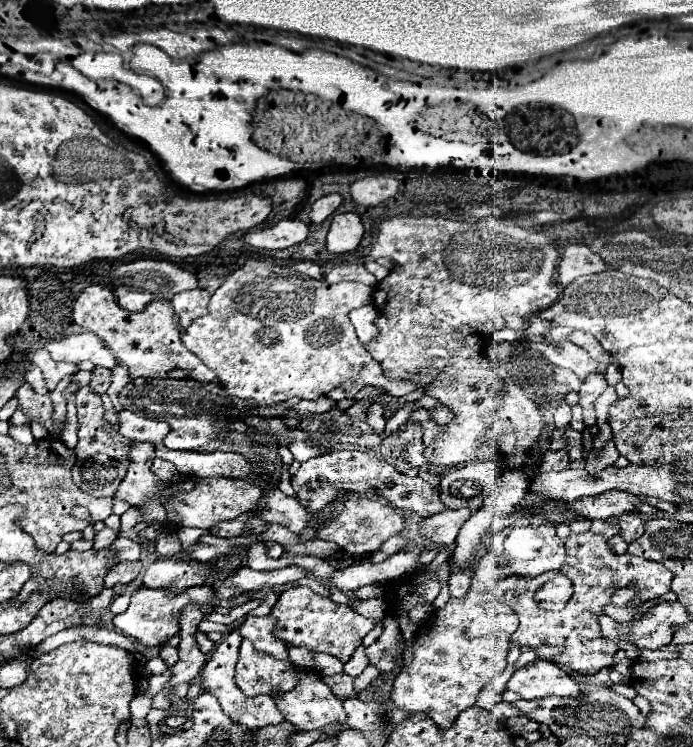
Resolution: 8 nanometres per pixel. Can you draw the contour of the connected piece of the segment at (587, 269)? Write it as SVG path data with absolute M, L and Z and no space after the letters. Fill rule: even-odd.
M582 243L568 245L564 249L564 255L562 255L562 261L558 267L558 281L566 287L580 275L602 273L608 267L610 265L598 253L594 253L588 245L582 245Z

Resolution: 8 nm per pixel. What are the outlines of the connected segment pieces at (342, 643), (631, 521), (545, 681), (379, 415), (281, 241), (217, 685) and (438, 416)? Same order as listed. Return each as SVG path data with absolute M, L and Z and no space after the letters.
M310 587L286 589L276 601L272 615L278 619L276 635L284 639L288 645L304 645L304 647L310 647L312 651L334 655L342 663L346 663L352 657L354 649L362 643L364 635L380 623L380 621L362 617L360 613L352 611L348 605L338 605L330 601L328 597L320 597Z
M630 511L630 513L622 513L618 515L614 521L620 523L620 535L630 543L634 539L638 539L644 532L644 520L637 511Z
M536 659L514 671L506 689L518 693L522 699L540 699L546 695L578 697L580 689L570 673L564 673L556 663Z
M374 401L374 403L368 407L368 423L370 423L370 427L372 427L376 433L382 433L382 431L384 431L386 417L384 417L382 405L380 405L378 401Z
M282 219L274 227L256 229L242 235L242 241L256 249L286 249L308 237L308 225L294 219Z
M232 629L230 635L216 645L212 657L206 661L204 669L202 669L202 687L204 691L212 693L214 697L218 697L222 709L240 725L248 727L248 729L258 729L258 727L266 727L266 725L280 725L282 721L286 721L286 717L282 717L282 711L276 707L276 697L274 695L262 695L260 699L248 699L238 685L234 683L234 665L238 659L238 647L240 647L240 633L238 629Z
M445 406L429 409L429 413L436 423L442 425L449 423L453 417L453 413L450 410L447 410L447 407Z

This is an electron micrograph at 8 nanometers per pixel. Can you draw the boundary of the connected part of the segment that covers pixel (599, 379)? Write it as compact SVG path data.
M592 373L586 381L584 381L584 385L582 385L582 389L580 389L580 399L584 401L584 399L598 399L602 393L604 393L604 389L606 389L606 379L602 377L602 375L598 375L598 373Z

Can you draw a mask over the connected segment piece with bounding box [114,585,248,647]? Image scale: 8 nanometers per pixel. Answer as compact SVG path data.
M208 585L204 587L190 587L186 589L184 593L180 595L168 595L166 591L160 591L160 589L138 589L132 599L130 599L130 605L124 613L118 613L114 617L114 627L124 633L124 635L130 635L134 639L138 639L142 645L148 645L148 647L154 647L154 645L162 645L166 643L174 633L178 633L180 625L178 625L178 615L180 615L180 609L188 603L196 603L196 605L202 605L202 603L210 603L210 605L222 605L222 607L236 607L236 605L242 605L246 603L248 597L246 595L238 595L234 599L224 599L224 601L218 601L212 593L212 589Z

